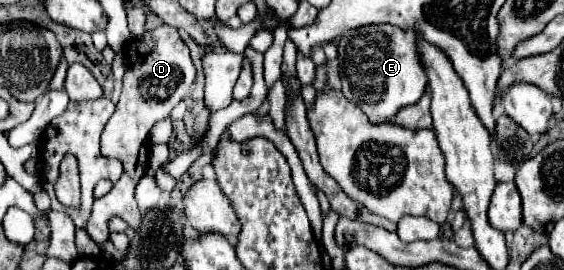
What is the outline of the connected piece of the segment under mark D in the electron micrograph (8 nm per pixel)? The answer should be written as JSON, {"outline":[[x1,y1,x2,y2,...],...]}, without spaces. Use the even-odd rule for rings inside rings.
{"outline":[[163,24,161,28,153,30,153,36,147,36,143,40,133,40,127,52,137,52,137,58,127,66,121,100,101,136,101,154,109,158,119,158,123,162,123,176,117,184,113,184,109,194,95,200,91,210,91,220,87,220,85,224,87,234,97,244,103,244,107,240,107,222,111,216,121,216,131,228,135,228,141,222,139,206,135,200,135,186,147,170,149,132,155,122,171,114,171,110,177,106,179,100,185,98,195,80,195,64,189,56,189,48,179,38,177,28,173,26]]}

